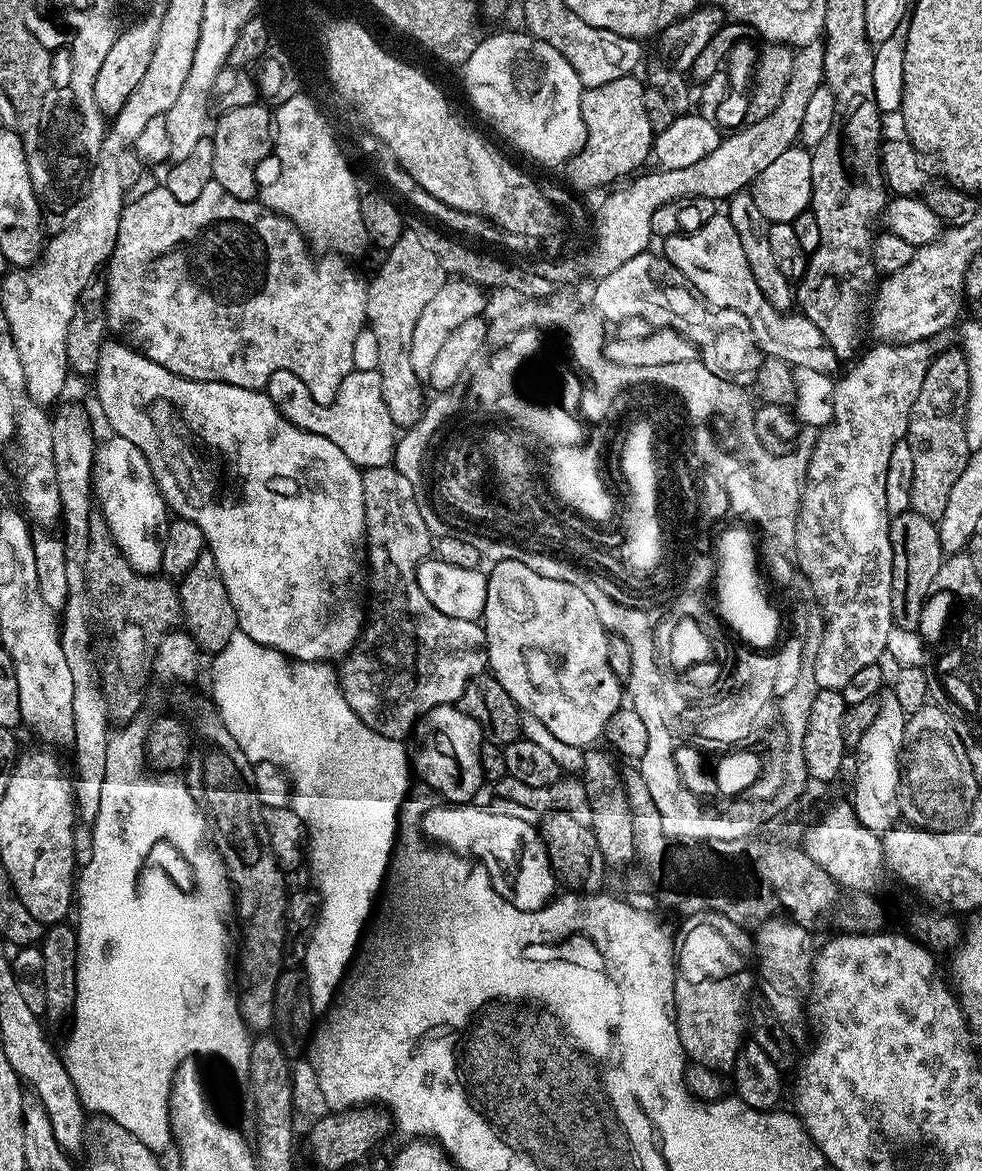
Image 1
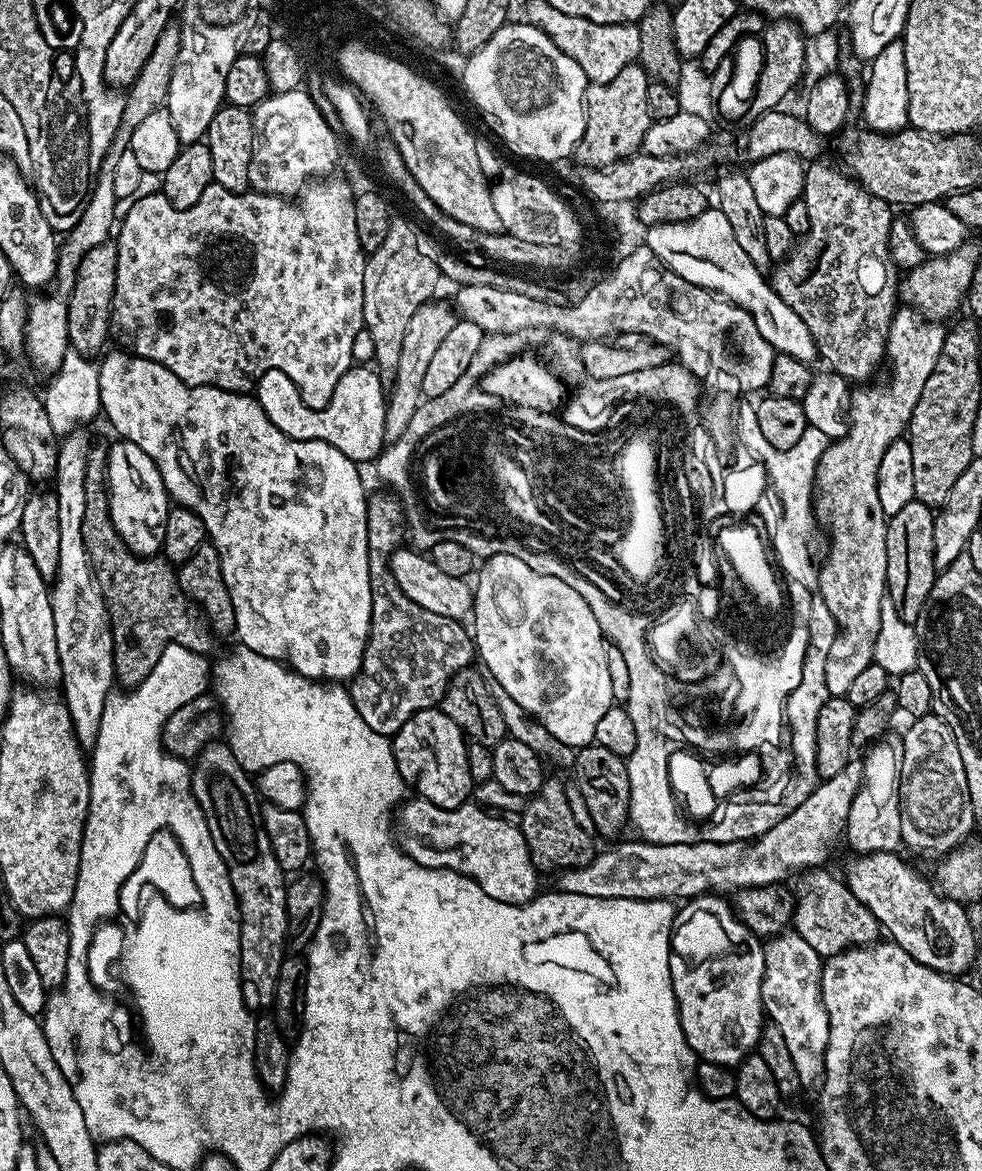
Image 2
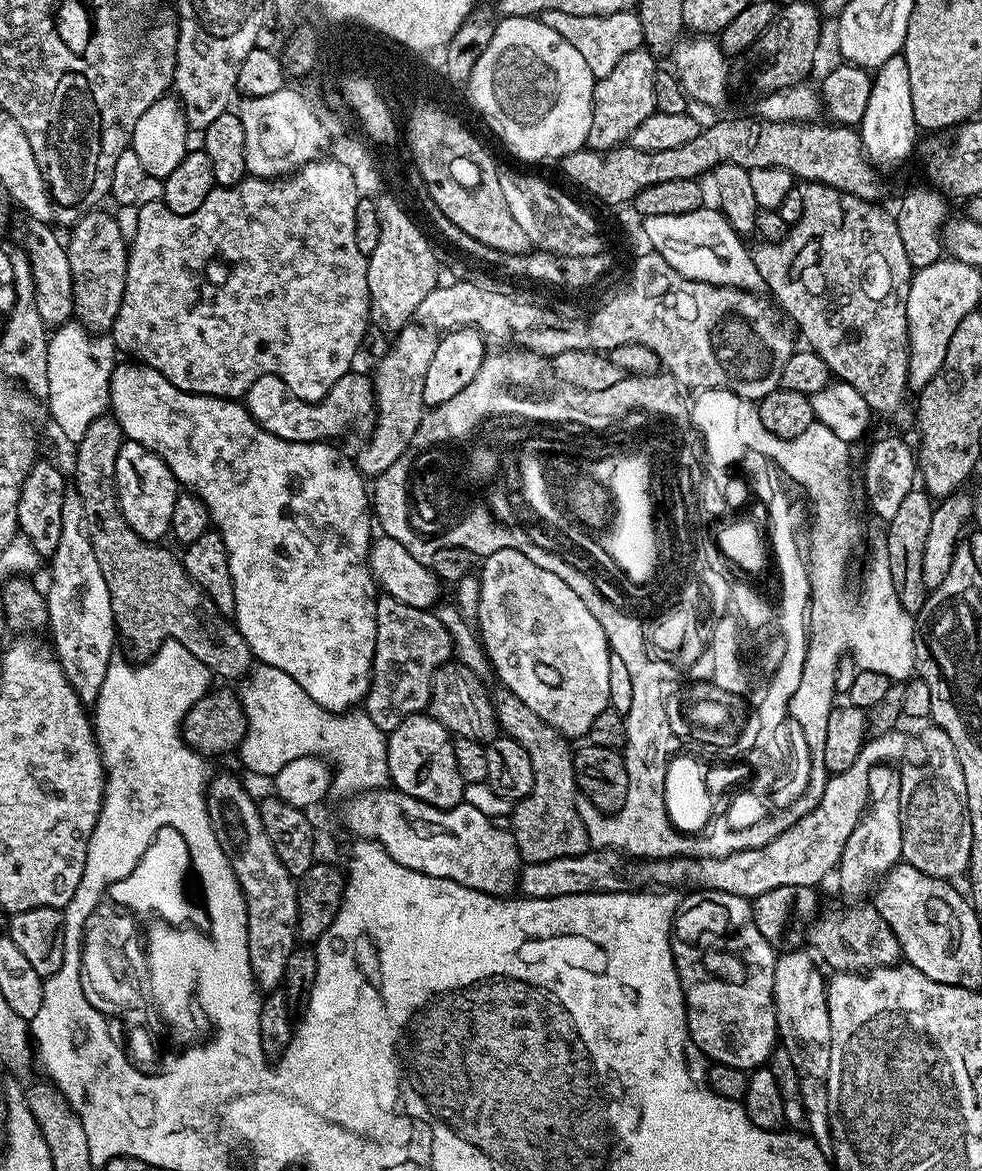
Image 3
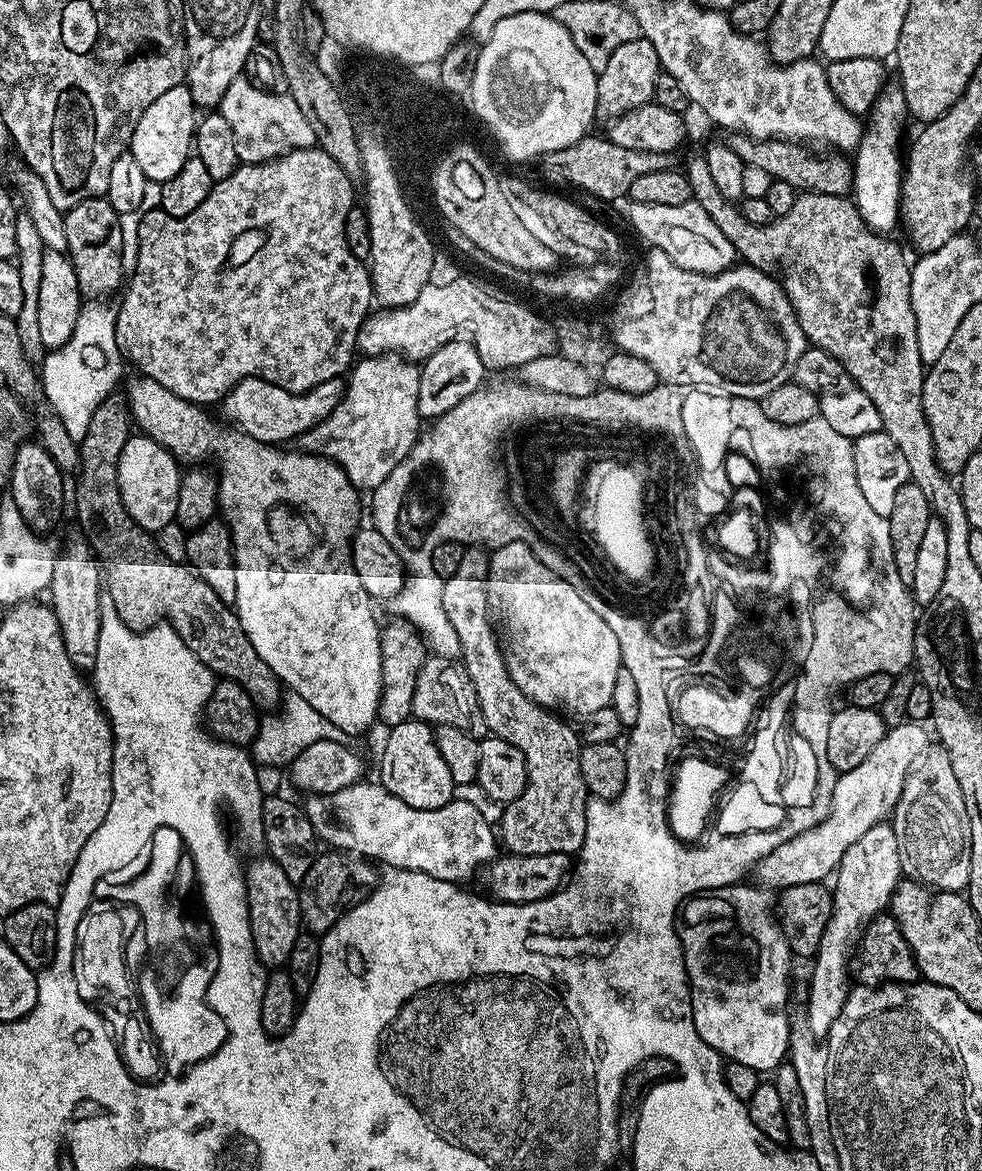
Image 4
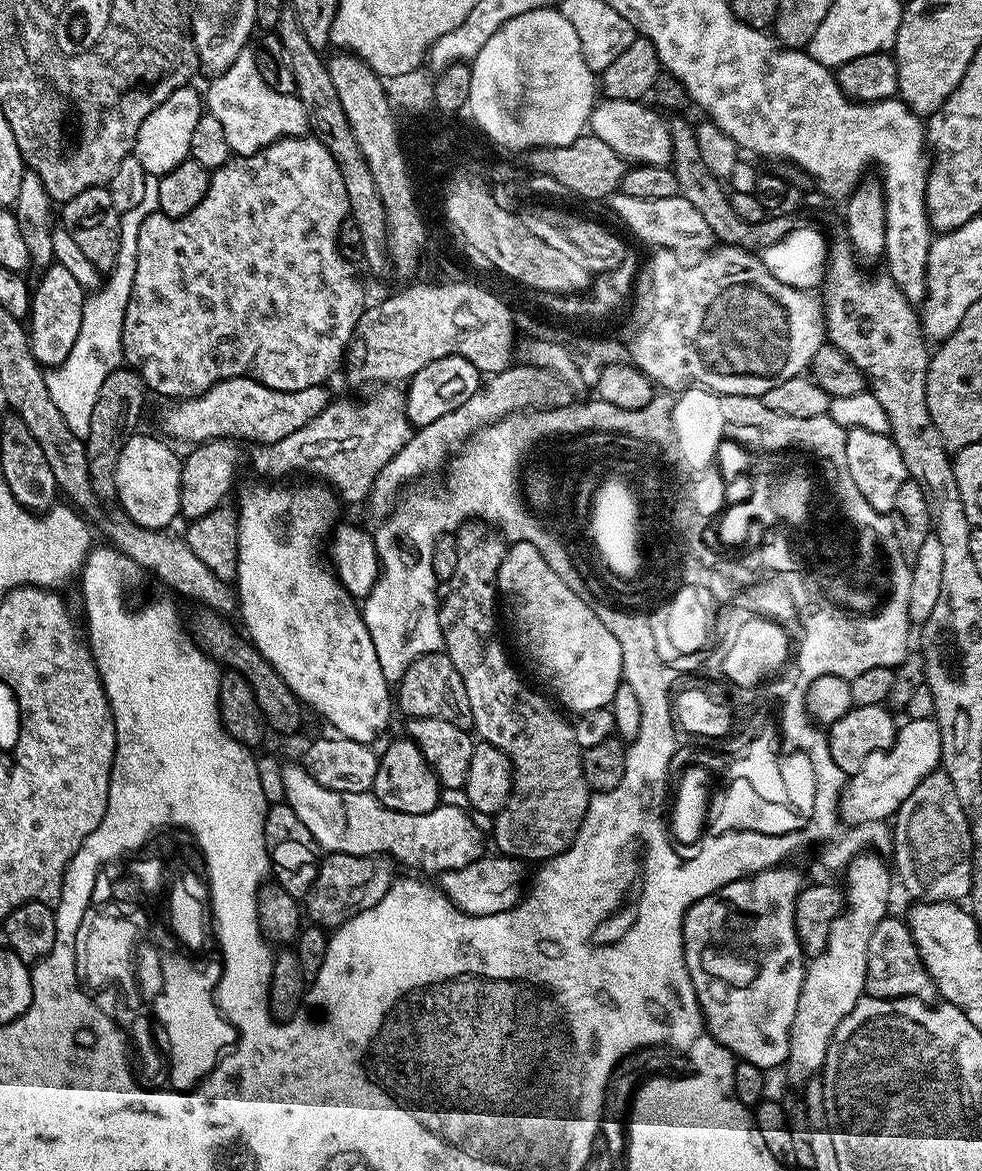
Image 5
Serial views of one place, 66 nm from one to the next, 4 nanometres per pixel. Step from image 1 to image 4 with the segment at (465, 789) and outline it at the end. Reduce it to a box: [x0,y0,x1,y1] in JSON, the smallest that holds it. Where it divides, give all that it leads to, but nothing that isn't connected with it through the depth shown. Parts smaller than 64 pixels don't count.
[378,718,456,810]

